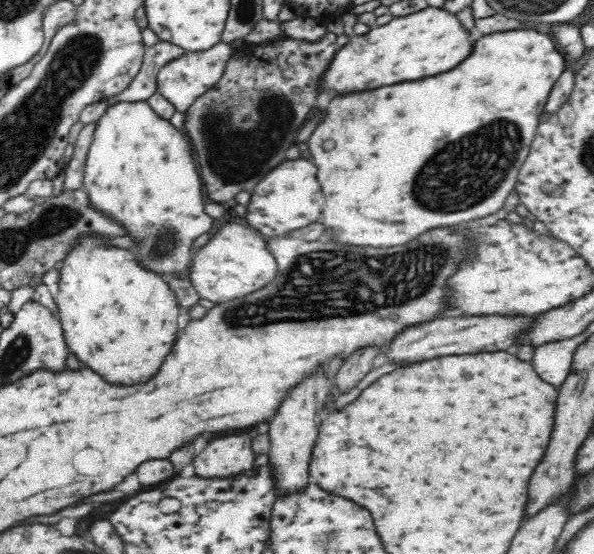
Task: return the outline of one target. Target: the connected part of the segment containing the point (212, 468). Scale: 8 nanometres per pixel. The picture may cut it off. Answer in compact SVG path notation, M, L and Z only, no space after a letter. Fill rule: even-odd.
M249 435L213 439L195 459L195 475L204 479L237 479L254 467L256 456Z

